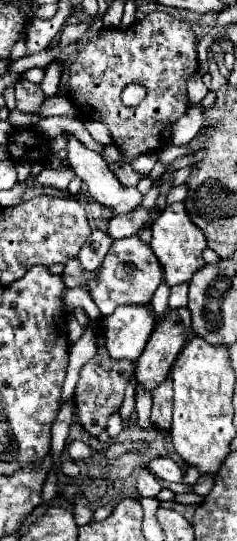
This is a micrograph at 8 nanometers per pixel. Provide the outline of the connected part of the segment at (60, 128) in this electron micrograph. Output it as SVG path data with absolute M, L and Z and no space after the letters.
M52 116L52 118L42 118L38 122L38 130L48 136L48 138L56 138L60 134L70 134L74 136L80 144L84 144L86 148L94 150L96 154L100 154L104 148L102 144L94 142L94 138L88 134L88 130L84 128L82 120L76 120L76 118L66 118L66 116Z

